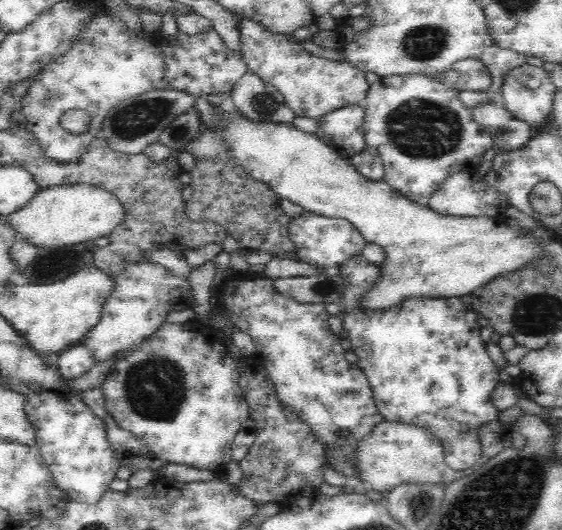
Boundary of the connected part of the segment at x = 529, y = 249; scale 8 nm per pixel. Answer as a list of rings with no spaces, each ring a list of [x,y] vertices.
[[[205,97],[198,98],[194,109],[199,115],[202,133],[219,137],[230,161],[245,171],[248,180],[262,182],[282,200],[301,206],[305,213],[346,220],[357,227],[367,242],[375,242],[384,248],[388,259],[381,266],[383,276],[371,284],[367,298],[361,302],[365,309],[391,306],[401,299],[417,295],[468,298],[474,290],[494,279],[493,276],[526,265],[540,253],[532,236],[521,236],[517,227],[511,227],[505,219],[439,217],[427,206],[419,205],[393,190],[386,181],[371,182],[363,178],[350,161],[341,158],[330,145],[291,124],[253,120],[240,114],[232,105],[214,106]]]

